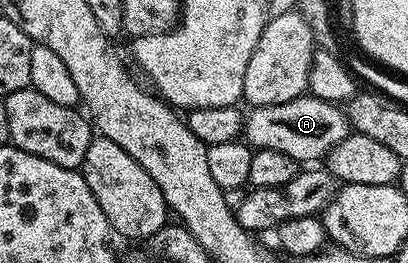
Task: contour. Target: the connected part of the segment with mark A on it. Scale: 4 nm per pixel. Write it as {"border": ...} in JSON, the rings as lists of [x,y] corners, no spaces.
{"border":[[[305,93],[294,101],[251,108],[244,115],[242,139],[255,150],[274,149],[296,160],[297,164],[308,165],[311,159],[323,160],[328,151],[349,134],[347,114],[337,104],[315,99],[312,94]]]}

